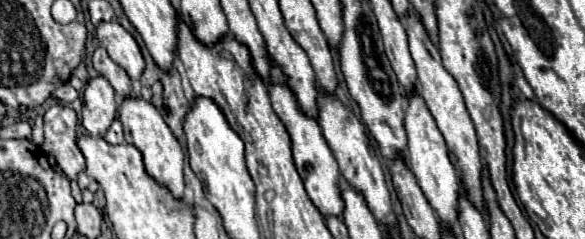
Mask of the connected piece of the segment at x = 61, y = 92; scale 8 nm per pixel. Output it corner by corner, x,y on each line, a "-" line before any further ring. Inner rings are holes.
67,82
55,89
50,97
57,97
62,102
71,103
79,98
79,93

